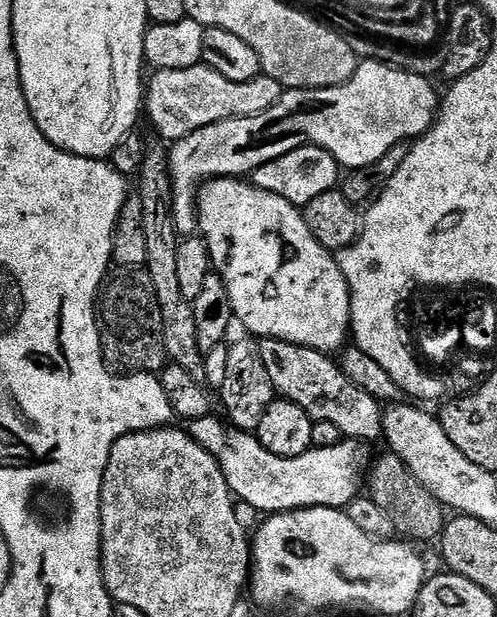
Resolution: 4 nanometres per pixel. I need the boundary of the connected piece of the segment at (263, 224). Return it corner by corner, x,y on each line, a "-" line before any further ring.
239,177
207,180
199,188
197,206
199,208
198,234
207,243
214,274
219,275
225,285
225,289
229,289
229,297
235,310
235,319
238,322
243,322
243,327
247,330
244,332
250,333
260,340
280,339
286,343
301,345
324,353
339,353
342,352
344,347
348,346
349,332
351,330
351,294
349,293
349,285
341,273
336,256
332,252
326,251
317,241
317,237
313,237
313,233
309,233
309,225
305,225
305,217
300,208
294,207
289,201
285,201
285,197
281,197
277,193
269,193
265,189
257,189
249,181
244,181

